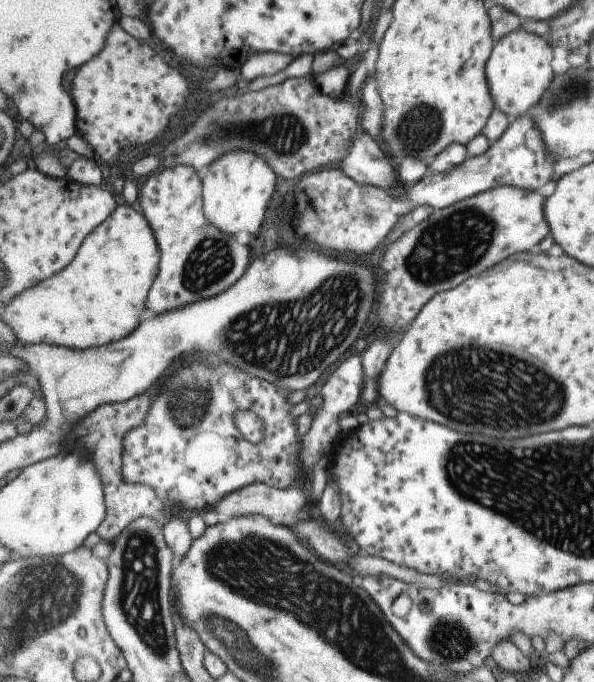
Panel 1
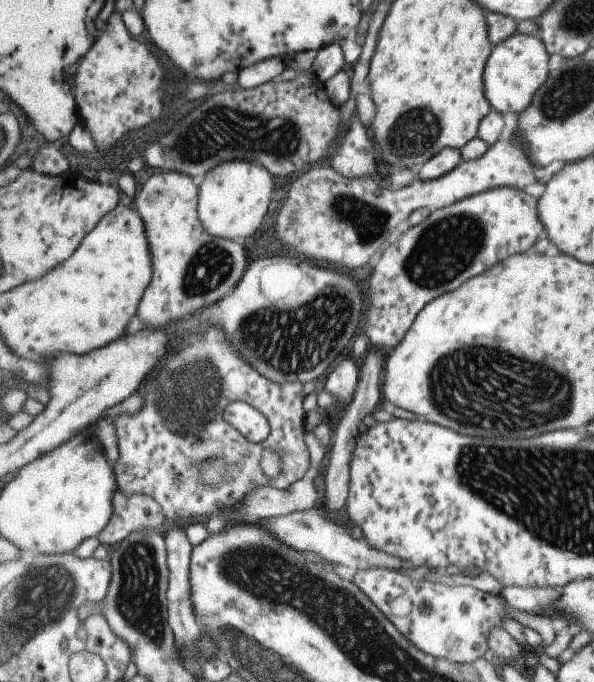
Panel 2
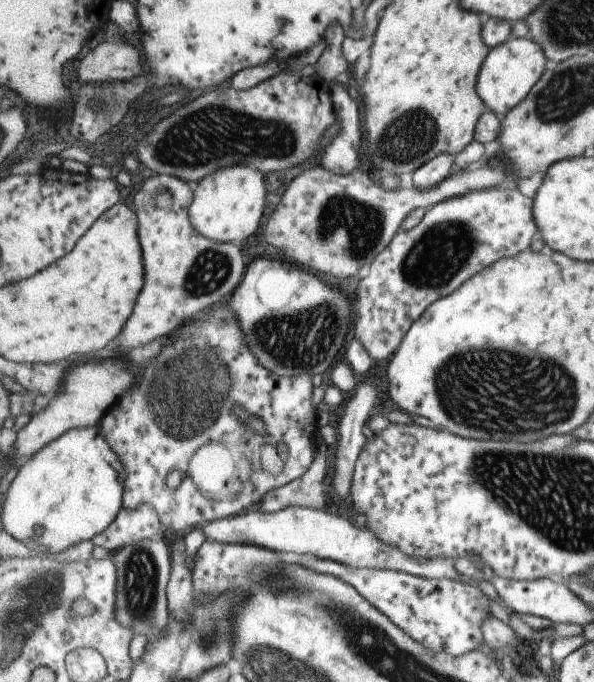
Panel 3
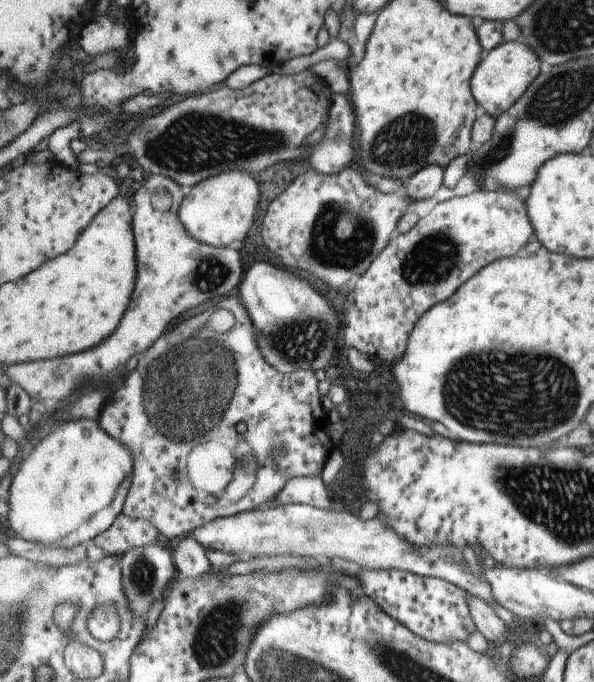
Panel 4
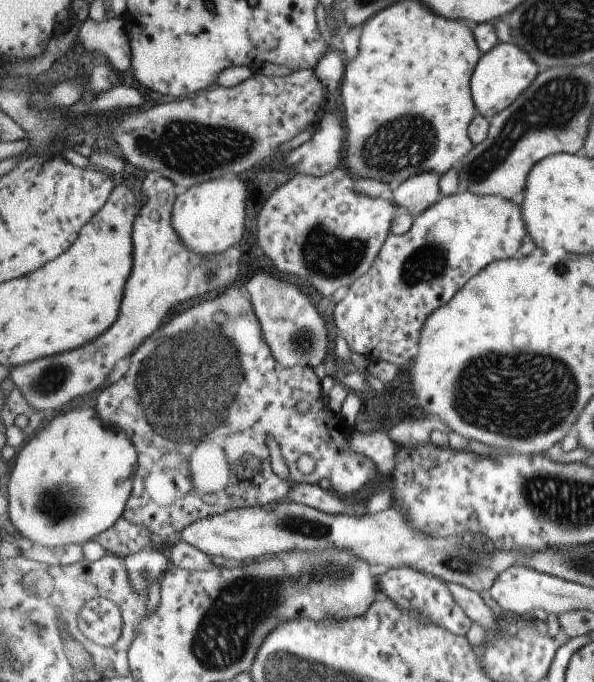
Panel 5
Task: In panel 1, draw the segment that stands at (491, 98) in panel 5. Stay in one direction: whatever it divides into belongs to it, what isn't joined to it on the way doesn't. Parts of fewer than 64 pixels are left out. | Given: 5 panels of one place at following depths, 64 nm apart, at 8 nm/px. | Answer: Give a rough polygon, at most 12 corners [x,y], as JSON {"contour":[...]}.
{"contour":[[522,28],[488,60],[496,108],[532,112],[553,84],[553,46]]}

